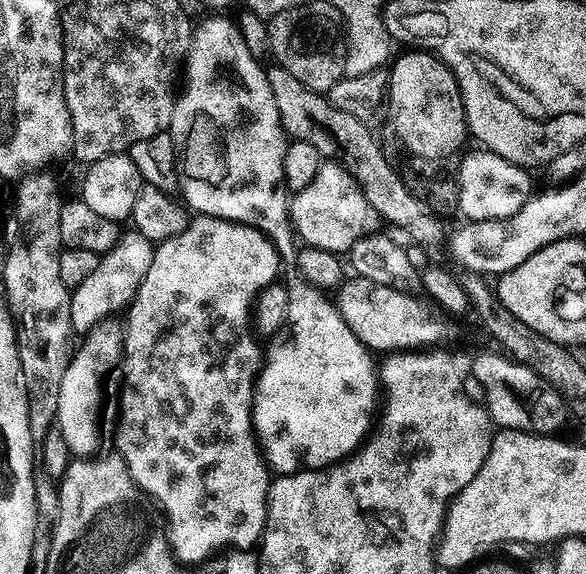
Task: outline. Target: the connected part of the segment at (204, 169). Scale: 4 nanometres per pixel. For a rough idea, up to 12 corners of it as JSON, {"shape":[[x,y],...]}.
{"shape":[[238,22],[192,26],[168,132],[197,215],[297,256],[287,134]]}

